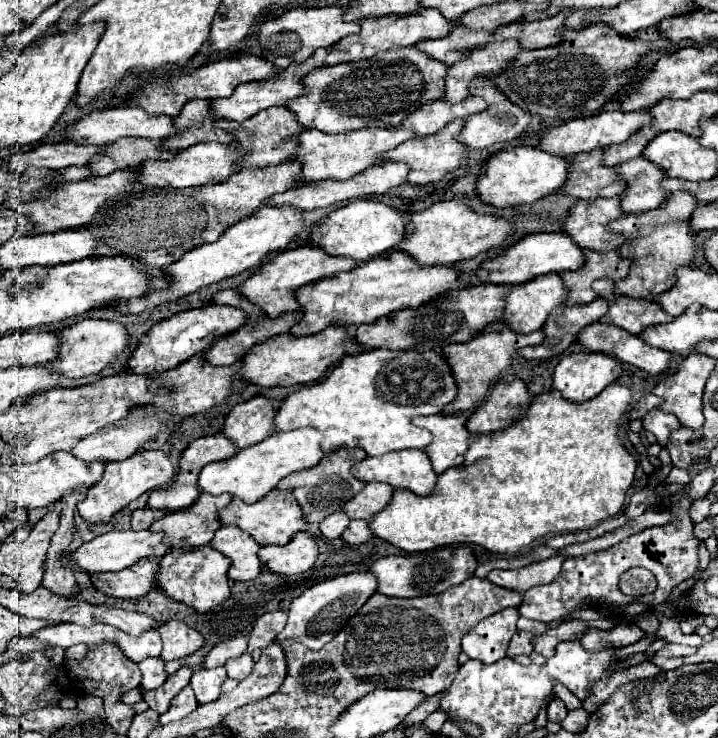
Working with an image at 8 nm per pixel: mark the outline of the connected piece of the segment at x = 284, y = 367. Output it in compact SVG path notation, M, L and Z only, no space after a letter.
M344 326L326 328L312 336L294 338L290 334L280 334L276 338L264 340L264 344L258 344L248 356L242 360L240 378L250 384L274 388L274 386L296 386L296 384L310 384L326 374L326 370L338 362L344 354L360 354L362 346L356 344L356 340L348 334Z

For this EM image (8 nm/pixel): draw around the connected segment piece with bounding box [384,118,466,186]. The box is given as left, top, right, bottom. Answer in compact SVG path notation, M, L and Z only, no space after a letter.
M460 118L452 120L452 124L446 124L446 128L442 128L436 134L430 134L430 136L424 136L424 138L418 136L416 140L408 140L408 142L400 144L392 152L388 152L388 156L384 156L384 160L408 164L410 166L408 184L412 184L412 186L438 182L446 172L456 170L460 166L460 162L466 158L466 146L456 140L456 136L462 130L462 126L464 126L464 120L460 120Z

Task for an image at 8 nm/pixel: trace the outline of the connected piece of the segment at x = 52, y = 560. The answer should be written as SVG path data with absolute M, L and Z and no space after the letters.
M80 488L80 492L70 492L68 496L60 498L62 514L60 514L60 526L56 534L52 536L50 548L48 548L48 560L46 560L46 574L42 580L42 586L58 596L74 596L80 592L80 586L74 578L72 568L66 566L64 554L72 542L74 536L74 510L76 504L82 502L88 488Z

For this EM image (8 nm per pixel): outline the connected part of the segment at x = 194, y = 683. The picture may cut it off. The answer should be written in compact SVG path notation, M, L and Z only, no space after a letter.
M212 668L212 670L200 670L192 676L190 686L196 692L198 704L214 702L220 696L220 686L226 680L226 668Z

